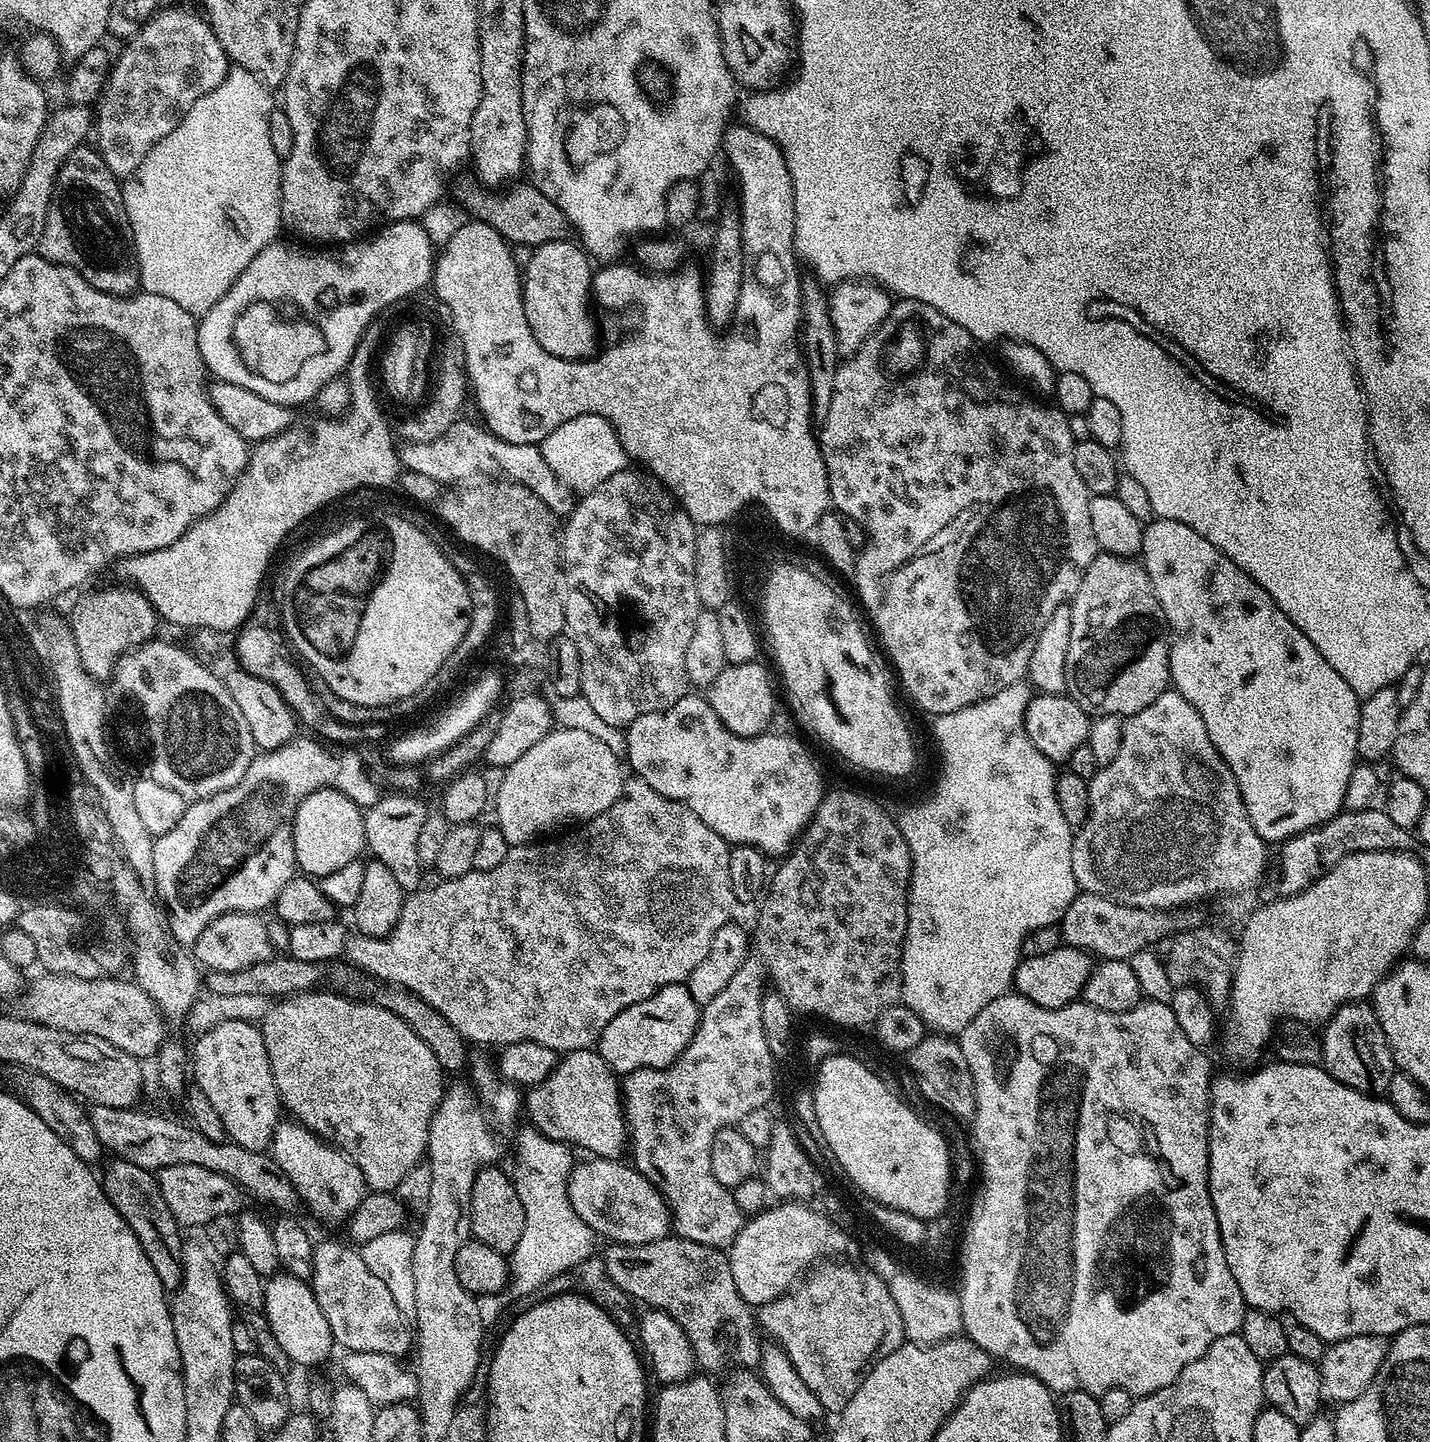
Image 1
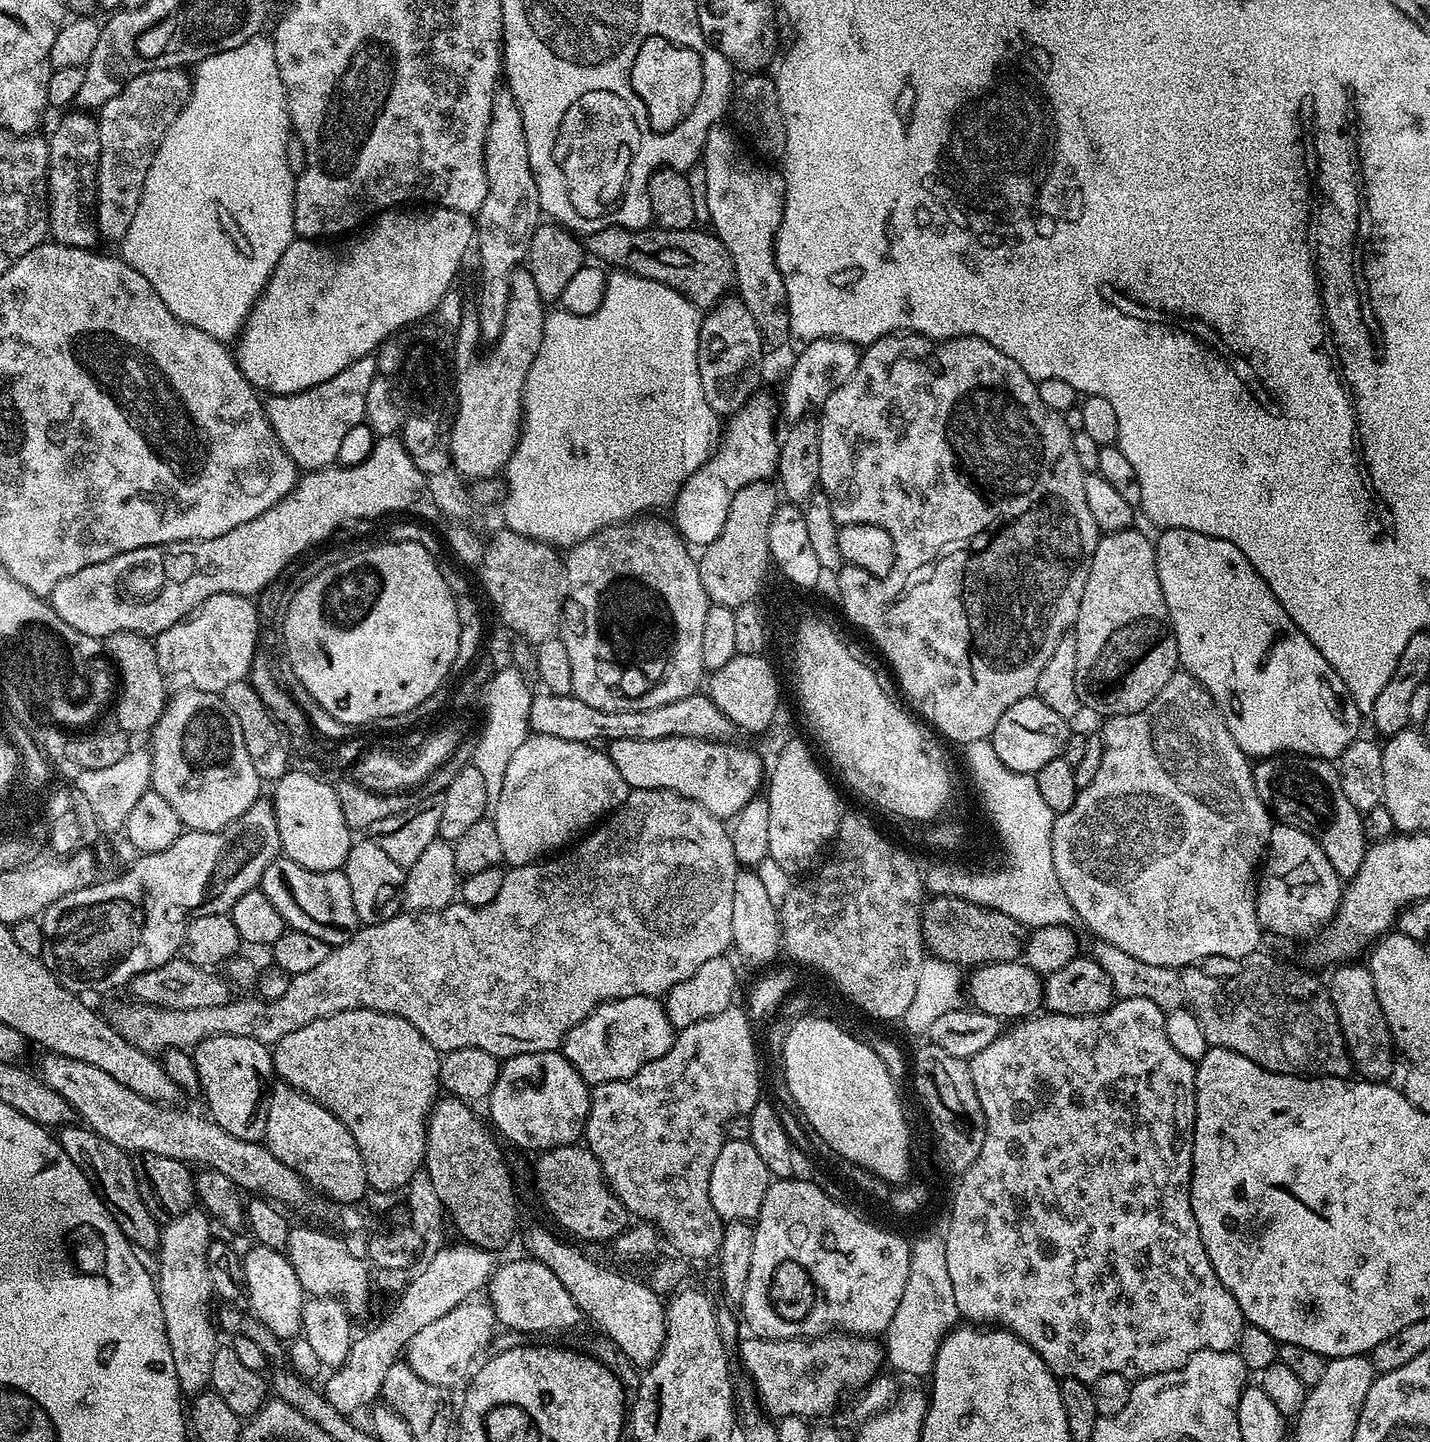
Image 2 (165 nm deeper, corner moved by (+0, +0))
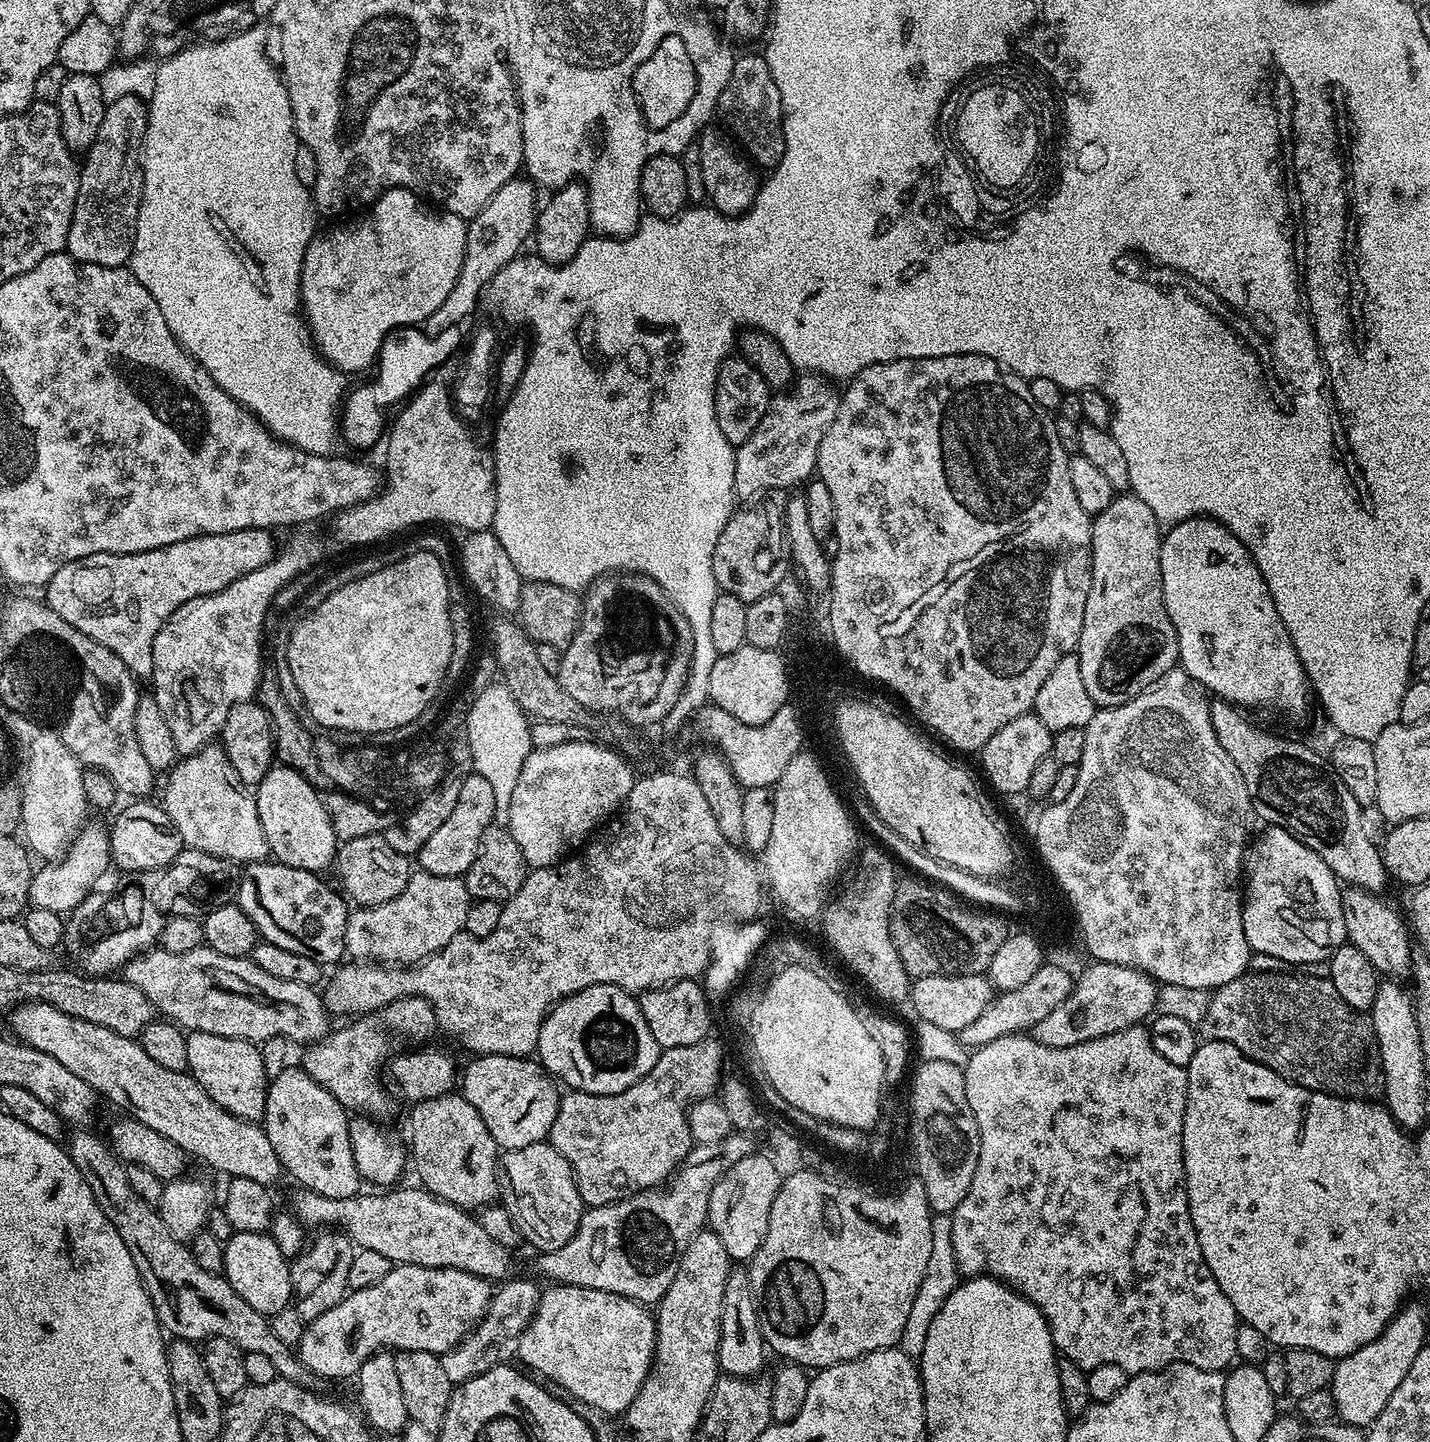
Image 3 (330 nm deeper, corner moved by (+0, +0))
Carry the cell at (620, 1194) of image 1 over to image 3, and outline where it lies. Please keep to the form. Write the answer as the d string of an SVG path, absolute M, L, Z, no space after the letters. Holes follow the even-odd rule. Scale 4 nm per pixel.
M541 1142L505 1151L502 1156L502 1204L520 1225L525 1241L541 1253L558 1250L576 1234L586 1211L570 1162L554 1150L551 1142Z

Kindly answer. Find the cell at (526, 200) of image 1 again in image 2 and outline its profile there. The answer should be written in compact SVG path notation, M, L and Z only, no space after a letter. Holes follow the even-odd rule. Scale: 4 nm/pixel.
M615 224L587 233L582 245L593 261L609 269L626 272L630 276L641 276L664 284L685 296L697 308L707 310L729 291L728 287L733 287L733 265L731 254L720 237L708 230L696 231L695 227L668 230L655 226L619 228Z

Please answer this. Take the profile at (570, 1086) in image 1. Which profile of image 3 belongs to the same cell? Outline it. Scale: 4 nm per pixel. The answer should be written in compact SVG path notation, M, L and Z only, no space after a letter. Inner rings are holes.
M486 1056L472 1058L462 1068L462 1095L486 1122L497 1149L511 1150L539 1144L549 1139L554 1118L560 1109L561 1089L545 1072L543 1064L522 1056Z

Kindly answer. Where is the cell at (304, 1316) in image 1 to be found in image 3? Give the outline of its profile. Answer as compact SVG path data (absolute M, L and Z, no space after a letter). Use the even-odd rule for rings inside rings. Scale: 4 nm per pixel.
M237 1232L225 1243L222 1275L243 1300L254 1306L254 1310L271 1318L293 1303L289 1263L270 1235Z

